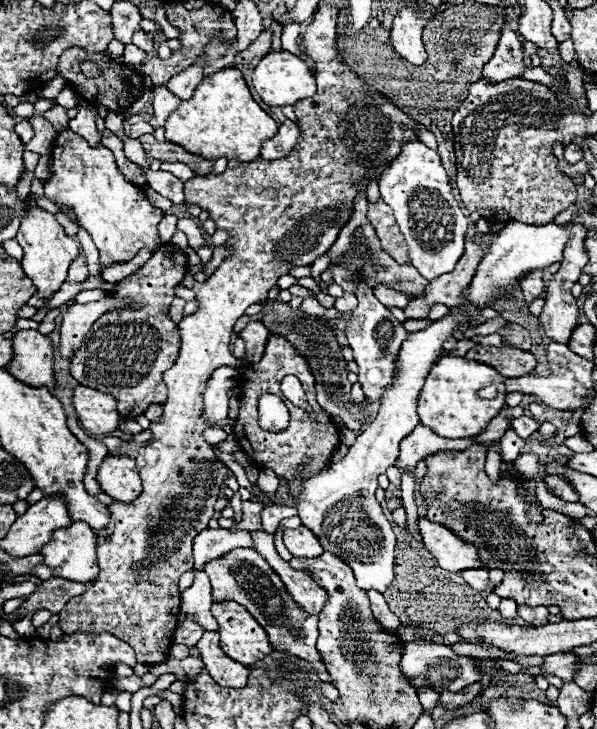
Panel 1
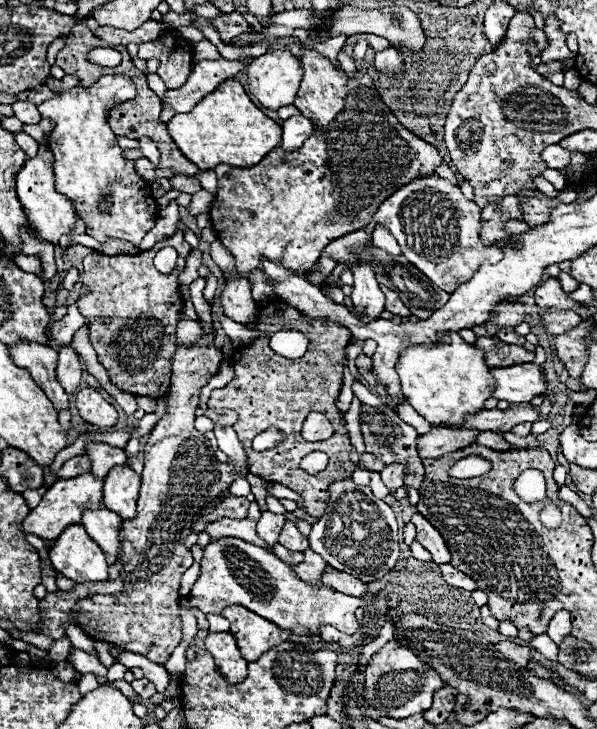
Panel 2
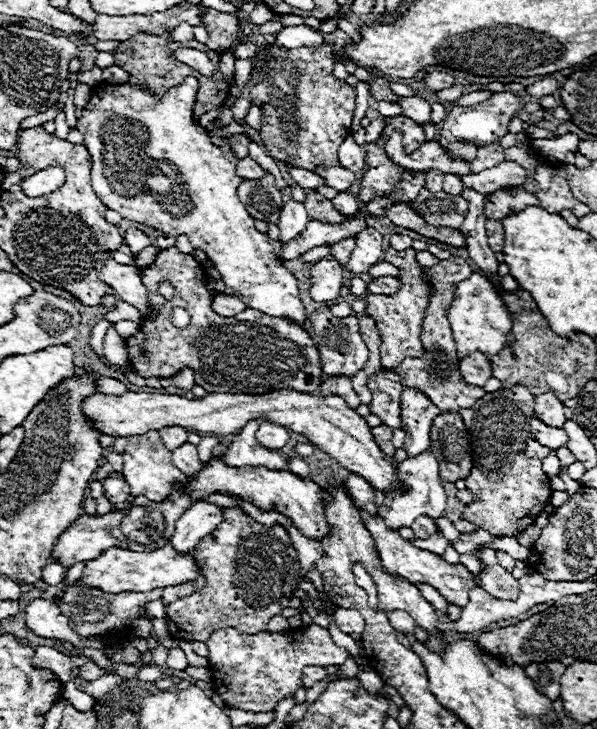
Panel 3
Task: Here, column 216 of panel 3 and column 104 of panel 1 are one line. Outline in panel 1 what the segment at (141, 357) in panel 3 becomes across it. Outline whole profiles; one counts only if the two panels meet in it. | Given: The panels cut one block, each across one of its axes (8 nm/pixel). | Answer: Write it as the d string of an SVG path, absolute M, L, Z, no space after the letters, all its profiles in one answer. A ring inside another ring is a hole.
M162 244L152 258L132 276L118 282L116 298L130 298L144 302L142 310L112 310L100 316L90 334L70 358L70 374L78 384L116 396L120 416L132 420L150 404L166 402L166 384L162 374L174 366L180 350L180 330L170 318L170 304L174 300L174 288L182 282L188 268L188 260L182 250L172 244Z

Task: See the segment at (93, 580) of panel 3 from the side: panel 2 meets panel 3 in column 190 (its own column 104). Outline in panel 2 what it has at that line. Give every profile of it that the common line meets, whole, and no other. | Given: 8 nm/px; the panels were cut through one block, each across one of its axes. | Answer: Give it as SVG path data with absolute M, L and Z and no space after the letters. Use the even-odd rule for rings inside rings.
M68 526L50 548L52 566L74 582L108 580L108 564L102 548L86 534L84 526Z

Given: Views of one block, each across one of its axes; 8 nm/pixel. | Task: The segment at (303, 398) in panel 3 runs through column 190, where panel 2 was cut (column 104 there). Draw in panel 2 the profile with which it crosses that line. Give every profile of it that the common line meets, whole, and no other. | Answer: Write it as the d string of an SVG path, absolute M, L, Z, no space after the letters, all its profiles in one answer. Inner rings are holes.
M94 388L78 390L78 394L76 394L76 408L78 408L80 416L86 422L94 424L100 430L106 430L106 428L114 426L116 420L118 420L116 408L110 402L106 402L98 394L98 390L94 390Z

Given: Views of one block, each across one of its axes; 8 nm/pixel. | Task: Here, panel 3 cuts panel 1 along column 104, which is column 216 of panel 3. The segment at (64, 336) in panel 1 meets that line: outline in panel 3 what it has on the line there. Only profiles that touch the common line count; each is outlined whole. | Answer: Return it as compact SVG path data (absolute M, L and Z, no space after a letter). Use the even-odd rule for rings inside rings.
M218 294L212 302L212 308L220 316L236 316L246 310L246 304L238 296L228 296L228 294Z

